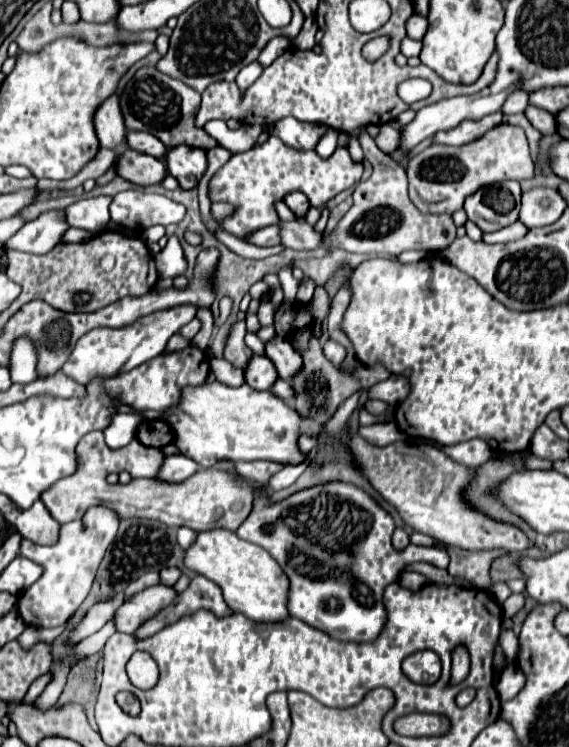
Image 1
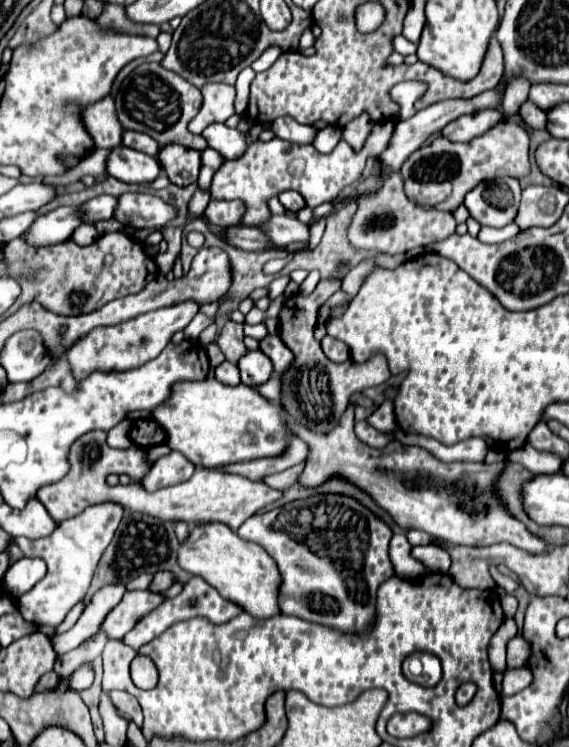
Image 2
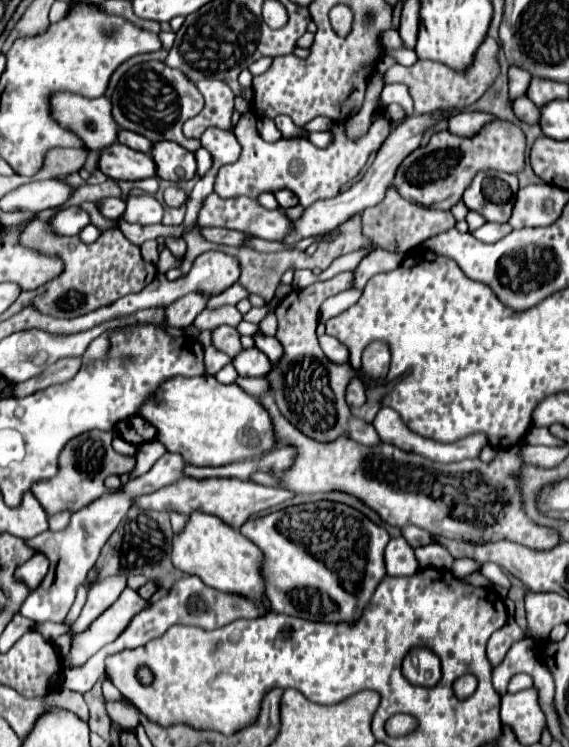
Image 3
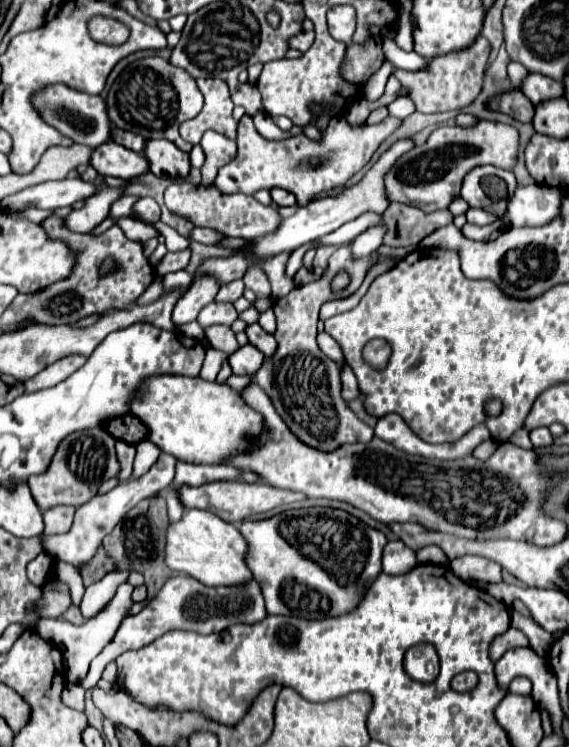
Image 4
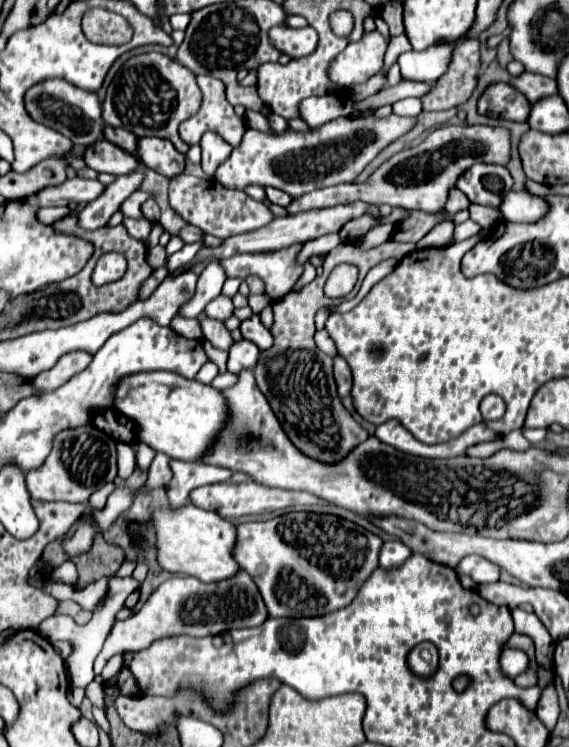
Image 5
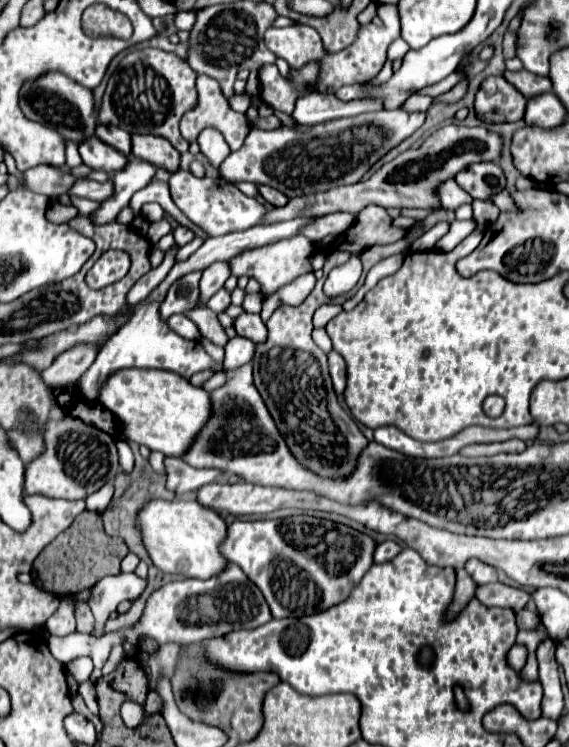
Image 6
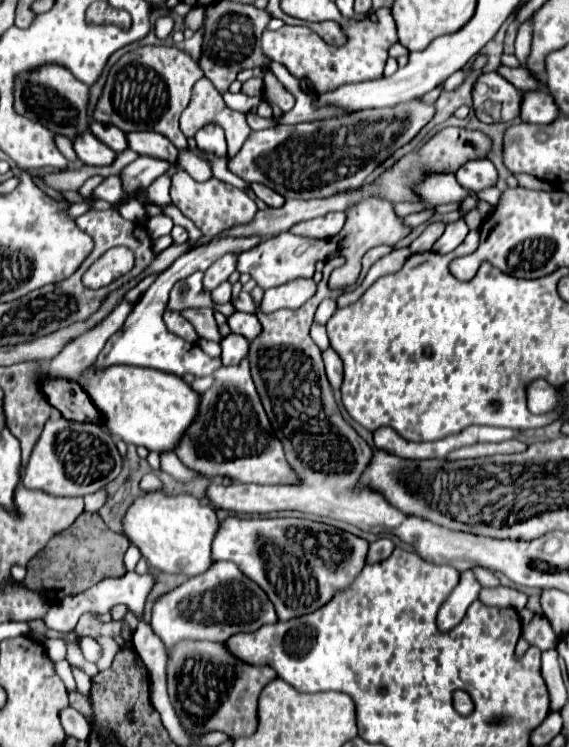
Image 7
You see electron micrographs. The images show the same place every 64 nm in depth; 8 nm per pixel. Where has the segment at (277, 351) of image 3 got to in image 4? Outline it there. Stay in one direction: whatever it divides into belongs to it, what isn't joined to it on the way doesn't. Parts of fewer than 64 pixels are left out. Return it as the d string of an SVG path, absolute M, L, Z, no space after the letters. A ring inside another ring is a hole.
M250 324L246 330L248 340L266 356L272 356L272 352L276 352L276 340L272 334L266 334L258 324Z

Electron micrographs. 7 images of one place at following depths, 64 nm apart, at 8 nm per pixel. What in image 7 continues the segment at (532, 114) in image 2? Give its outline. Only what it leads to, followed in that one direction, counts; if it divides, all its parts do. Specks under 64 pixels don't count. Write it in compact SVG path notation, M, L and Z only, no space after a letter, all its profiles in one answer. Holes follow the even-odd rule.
M498 72L482 74L474 84L474 112L480 122L512 122L520 116L522 92Z

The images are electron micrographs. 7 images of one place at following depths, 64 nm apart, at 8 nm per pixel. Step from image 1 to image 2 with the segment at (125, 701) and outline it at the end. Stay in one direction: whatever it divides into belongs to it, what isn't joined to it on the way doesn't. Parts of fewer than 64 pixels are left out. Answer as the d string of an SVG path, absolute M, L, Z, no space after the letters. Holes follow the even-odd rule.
M110 692L110 699L112 703L120 711L128 714L131 720L141 729L143 721L142 709L137 701L137 699L131 694L120 693L120 692Z

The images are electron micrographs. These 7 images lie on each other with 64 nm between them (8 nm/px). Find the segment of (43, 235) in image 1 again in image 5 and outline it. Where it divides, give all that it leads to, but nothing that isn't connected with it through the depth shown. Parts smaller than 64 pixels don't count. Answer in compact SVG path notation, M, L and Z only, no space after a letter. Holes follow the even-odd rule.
M138 168L132 174L126 176L118 176L114 184L106 186L106 190L102 192L102 196L98 196L98 200L88 202L80 212L78 212L78 224L84 230L96 230L108 224L110 216L120 208L120 204L132 194L136 192L136 188L140 186L144 178L144 170Z

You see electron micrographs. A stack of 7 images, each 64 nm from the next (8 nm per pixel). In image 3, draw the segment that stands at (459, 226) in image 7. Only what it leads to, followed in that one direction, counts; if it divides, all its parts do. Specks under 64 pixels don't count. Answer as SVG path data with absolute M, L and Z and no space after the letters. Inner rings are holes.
M486 222L482 228L478 228L476 232L472 232L474 238L478 238L480 242L496 242L496 240L502 240L504 236L508 236L508 232L512 232L514 228L510 224L490 224Z

